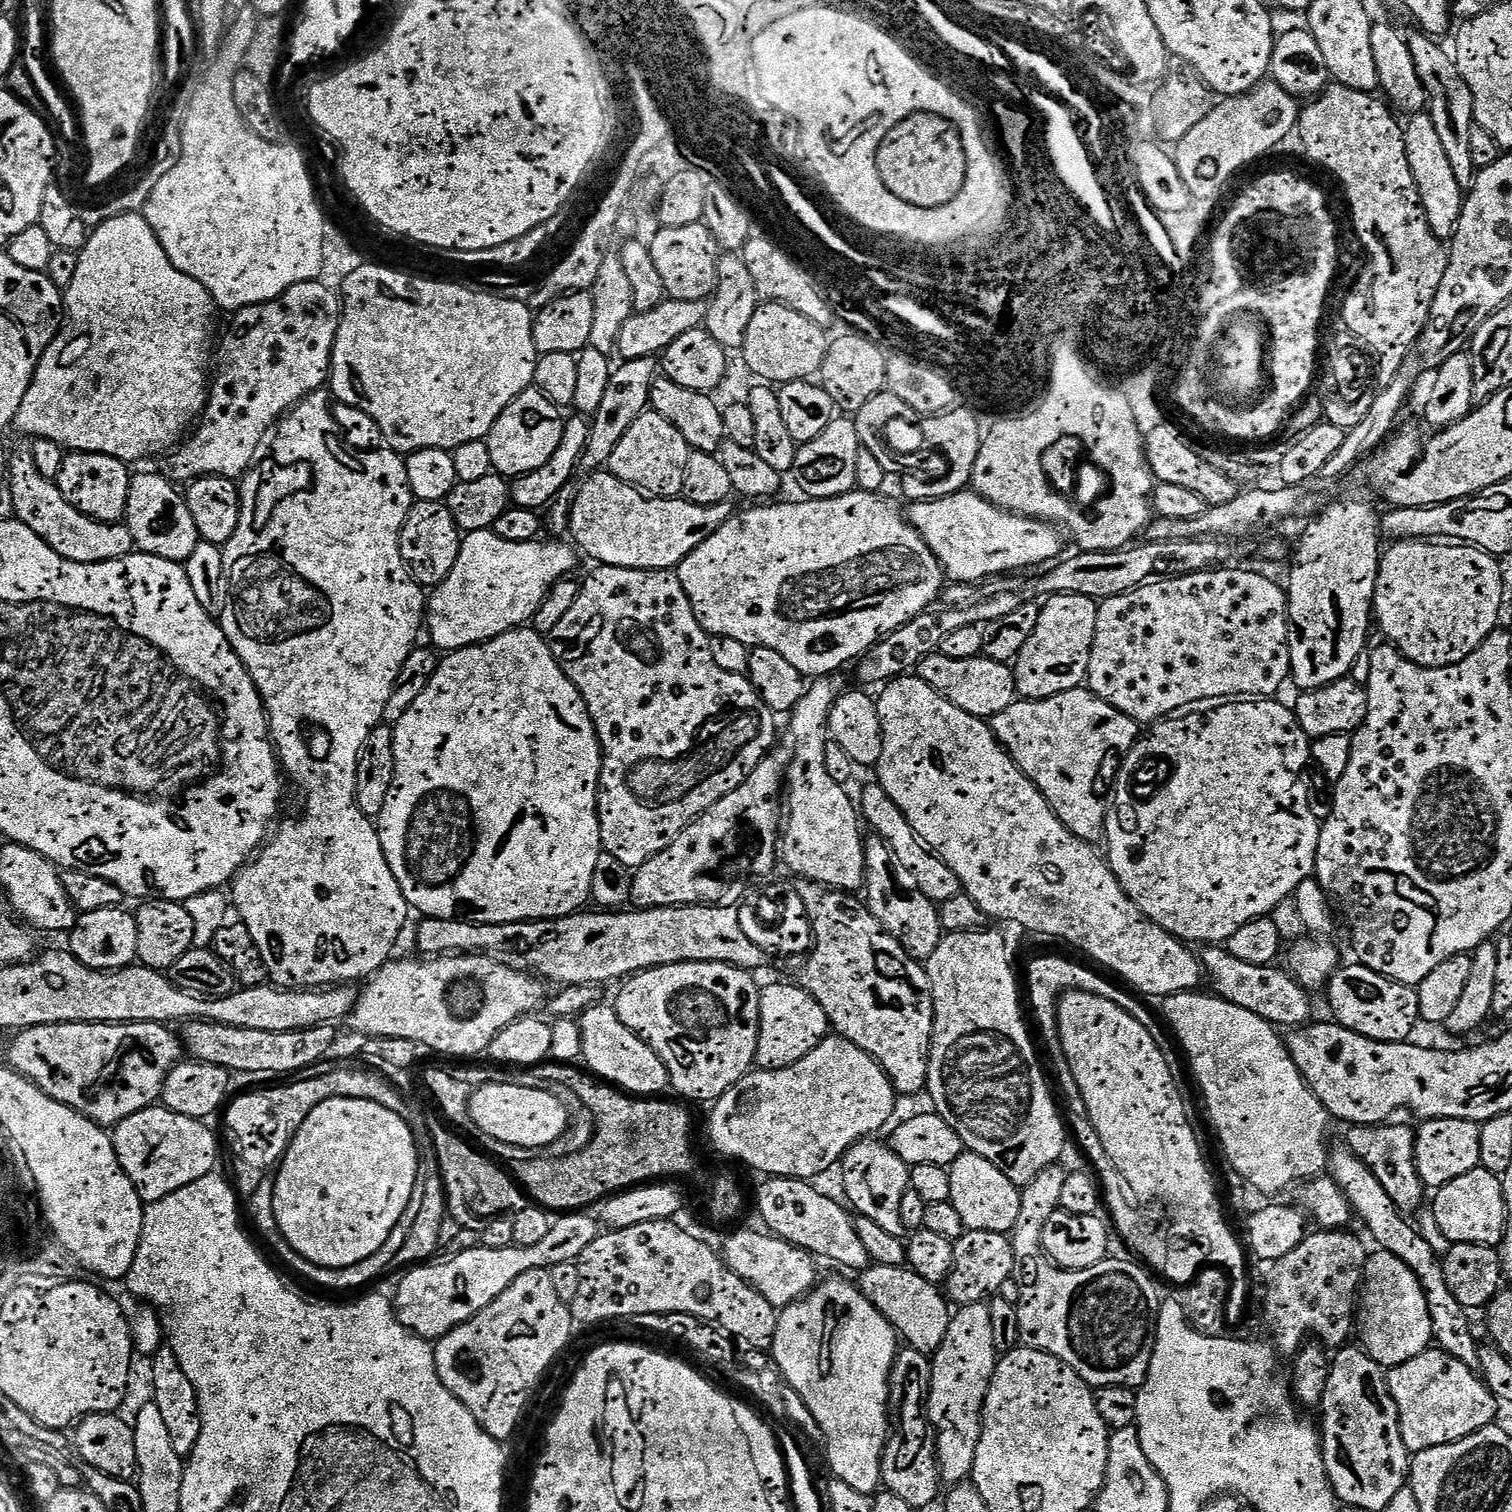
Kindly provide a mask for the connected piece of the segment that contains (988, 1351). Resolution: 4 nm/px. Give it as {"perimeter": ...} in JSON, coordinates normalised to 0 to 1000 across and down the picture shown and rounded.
{"perimeter":[[[650,860],[636,863],[630,868],[628,880],[626,880],[626,888],[623,888],[623,890],[617,895],[615,899],[616,915],[614,922],[614,937],[616,938],[616,942],[620,946],[619,960],[622,961],[622,975],[625,982],[632,983],[642,977],[648,953],[648,940],[651,936],[651,925],[659,905],[659,899],[654,863]]]}

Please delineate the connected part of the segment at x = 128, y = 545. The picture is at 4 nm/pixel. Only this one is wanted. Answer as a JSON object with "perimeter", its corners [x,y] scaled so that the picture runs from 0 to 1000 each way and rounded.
{"perimeter":[[[16,298],[7,302],[7,318],[8,317],[8,336],[10,343],[14,344],[22,353],[25,353],[41,369],[62,373],[86,368],[89,364],[87,354],[84,346],[71,347],[54,340],[41,327],[36,317],[28,315],[23,307],[21,298]]]}

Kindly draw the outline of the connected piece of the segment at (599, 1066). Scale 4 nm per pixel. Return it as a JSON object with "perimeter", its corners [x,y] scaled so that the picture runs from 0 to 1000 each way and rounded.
{"perimeter":[[[401,663],[390,666],[383,673],[384,683],[386,688],[386,702],[395,712],[399,715],[410,719],[412,722],[423,726],[431,726],[437,724],[440,720],[442,721],[444,714],[442,706],[433,694],[427,690],[421,683],[417,682],[415,679],[409,673],[405,665]]]}

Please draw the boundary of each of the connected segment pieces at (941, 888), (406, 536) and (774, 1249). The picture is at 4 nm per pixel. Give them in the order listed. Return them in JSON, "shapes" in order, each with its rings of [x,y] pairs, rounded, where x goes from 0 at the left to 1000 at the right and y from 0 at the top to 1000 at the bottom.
{"shapes":[[[[577,517],[571,521],[569,529],[567,526],[567,534],[570,538],[571,542],[577,547],[579,552],[583,553],[587,558],[590,560],[594,570],[602,575],[606,581],[606,587],[610,589],[610,591],[614,593],[616,595],[624,597],[628,595],[634,590],[634,583],[632,578],[627,575],[627,572],[621,566],[617,565],[612,560],[610,556],[606,553],[604,546],[599,541],[599,538],[594,534],[590,526],[586,524],[581,517]]],[[[275,331],[273,333],[265,352],[265,366],[270,373],[271,378],[275,382],[276,386],[288,388],[296,382],[298,377],[300,377],[300,372],[303,372],[305,356],[305,349],[294,332]]],[[[503,815],[485,815],[478,825],[478,830],[482,839],[485,839],[494,849],[500,851],[514,866],[518,866],[540,851],[540,834],[537,829],[526,825],[515,817]]]]}

